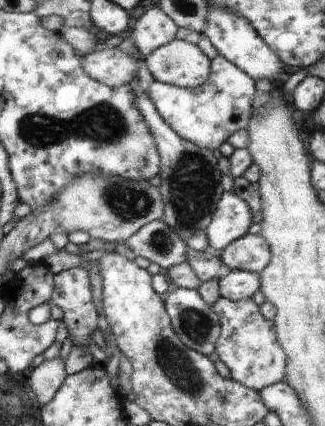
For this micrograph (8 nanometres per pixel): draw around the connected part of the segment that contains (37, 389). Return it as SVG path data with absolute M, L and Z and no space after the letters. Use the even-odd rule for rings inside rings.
M60 357L53 360L45 359L27 378L26 384L32 388L39 403L48 404L59 391L67 376L64 364L65 361Z

